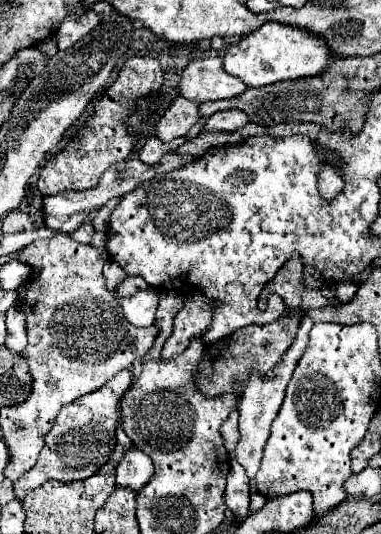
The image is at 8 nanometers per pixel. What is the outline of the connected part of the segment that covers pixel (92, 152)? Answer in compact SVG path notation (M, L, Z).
M145 56L145 58L127 60L123 70L119 72L115 84L109 86L103 92L101 100L95 104L95 114L83 126L83 130L79 134L79 142L67 144L63 152L55 154L55 158L43 166L43 170L39 174L39 182L37 182L39 192L43 196L51 196L51 194L59 194L63 190L89 190L89 188L97 186L103 172L109 166L125 160L131 154L131 150L135 148L137 138L123 124L129 110L135 106L137 98L157 94L157 92L161 92L161 86L163 86L163 70L155 58Z

